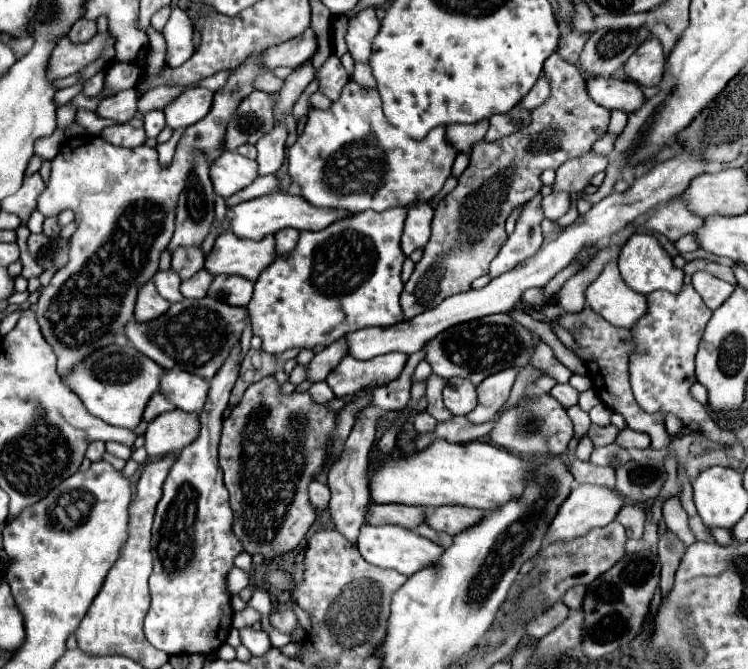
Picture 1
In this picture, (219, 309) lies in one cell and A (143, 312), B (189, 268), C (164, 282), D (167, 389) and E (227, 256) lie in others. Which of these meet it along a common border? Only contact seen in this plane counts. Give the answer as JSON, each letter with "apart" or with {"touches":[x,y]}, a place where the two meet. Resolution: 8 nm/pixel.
{"A":{"touches":[153,319]},"B":"apart","C":{"touches":[178,301]},"D":{"touches":[188,371]},"E":"apart"}

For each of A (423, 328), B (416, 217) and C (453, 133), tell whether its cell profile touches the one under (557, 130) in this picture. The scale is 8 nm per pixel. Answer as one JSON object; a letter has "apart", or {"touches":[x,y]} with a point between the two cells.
{"A":{"touches":[437,305]},"B":{"touches":[430,229]},"C":{"touches":[474,144]}}

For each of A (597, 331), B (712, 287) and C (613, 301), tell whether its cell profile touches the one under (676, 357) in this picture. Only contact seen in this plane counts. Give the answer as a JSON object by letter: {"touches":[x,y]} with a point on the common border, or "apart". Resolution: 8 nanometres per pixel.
{"A":{"touches":[630,381]},"B":{"touches":[701,297]},"C":{"touches":[642,314]}}

